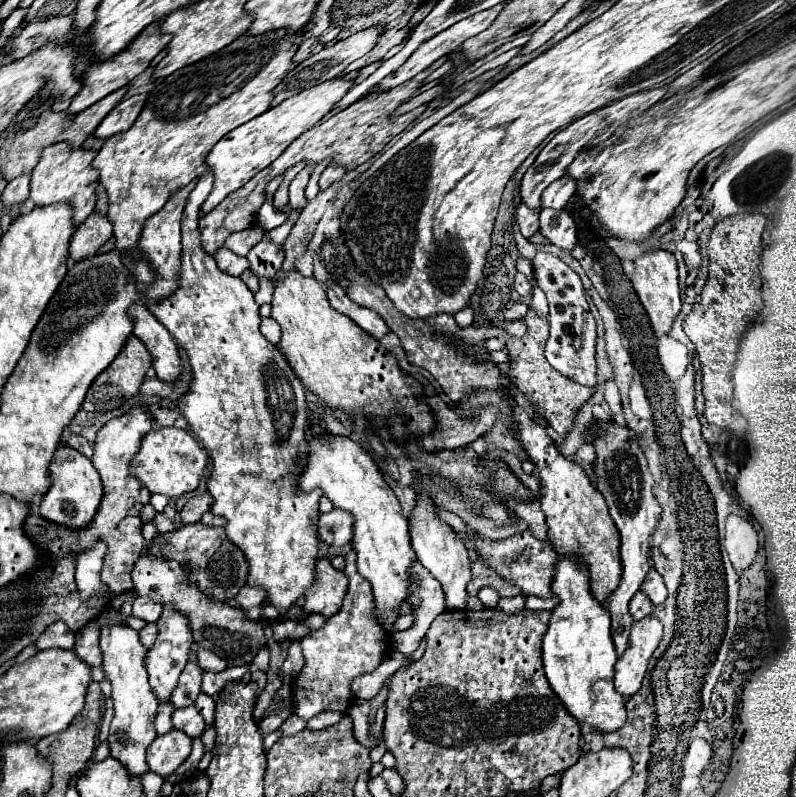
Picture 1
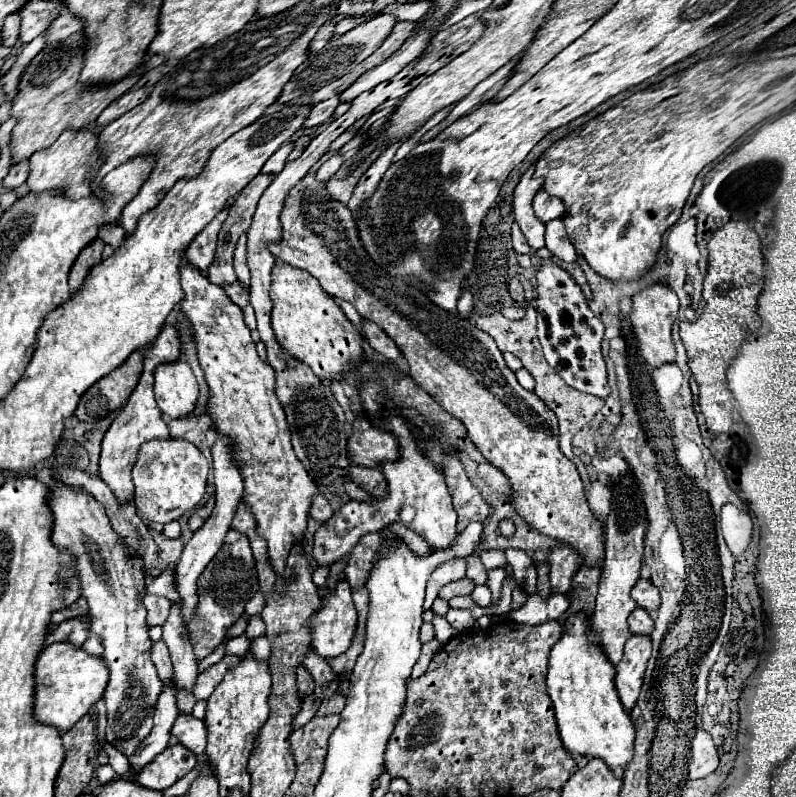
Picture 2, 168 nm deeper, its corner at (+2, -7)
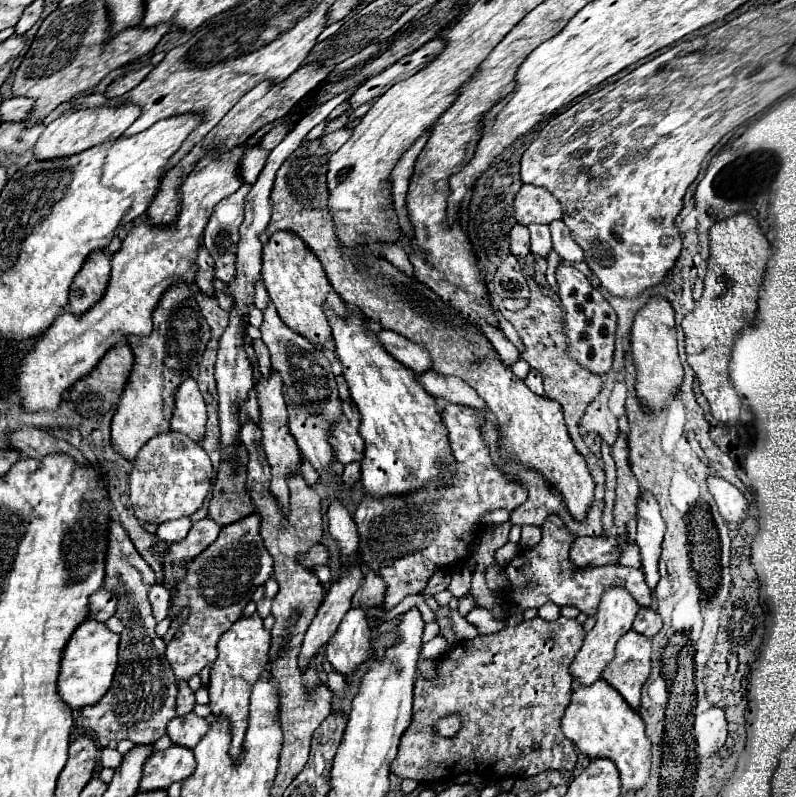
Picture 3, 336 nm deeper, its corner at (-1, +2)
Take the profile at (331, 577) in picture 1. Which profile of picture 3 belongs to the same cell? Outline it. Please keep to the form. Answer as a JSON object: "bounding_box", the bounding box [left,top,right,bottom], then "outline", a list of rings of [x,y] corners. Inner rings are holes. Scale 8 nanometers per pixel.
{"bounding_box":[326,608,370,676],"outline":[[[350,608],[334,636],[328,640],[326,658],[334,670],[350,676],[366,660],[370,648],[370,626],[362,608]]]}

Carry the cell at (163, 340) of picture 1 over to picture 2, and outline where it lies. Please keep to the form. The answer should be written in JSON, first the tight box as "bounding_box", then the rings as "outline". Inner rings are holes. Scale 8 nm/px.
{"bounding_box":[155,361,199,419],"outline":[[[185,361],[167,363],[155,371],[155,399],[169,419],[181,419],[195,409],[199,387]]]}

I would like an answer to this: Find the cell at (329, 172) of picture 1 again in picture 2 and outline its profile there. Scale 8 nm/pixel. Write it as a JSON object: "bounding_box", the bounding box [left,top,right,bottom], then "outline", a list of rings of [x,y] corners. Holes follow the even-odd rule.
{"bounding_box":[317,153,343,181],"outline":[[[335,153],[331,159],[327,159],[321,167],[319,167],[319,171],[317,171],[317,179],[319,181],[329,181],[329,177],[331,175],[335,175],[337,171],[339,171],[339,167],[343,165],[343,155],[339,155],[339,153]]]}

